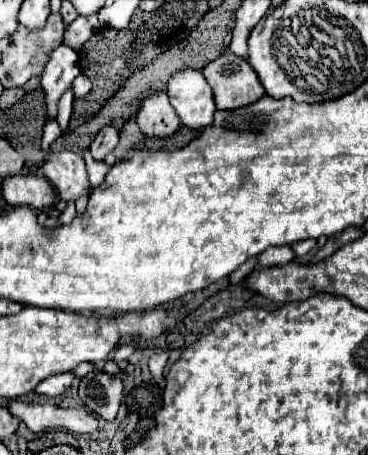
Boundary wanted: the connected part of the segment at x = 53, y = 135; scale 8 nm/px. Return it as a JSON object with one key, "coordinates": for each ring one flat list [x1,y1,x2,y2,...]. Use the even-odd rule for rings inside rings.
{"coordinates":[[53,118,53,120,47,122,45,132,43,132,43,152,45,152,45,154,47,154,47,150,49,150,49,144,51,144,53,140,57,140,59,136,61,136,61,126,59,126,57,120]]}

